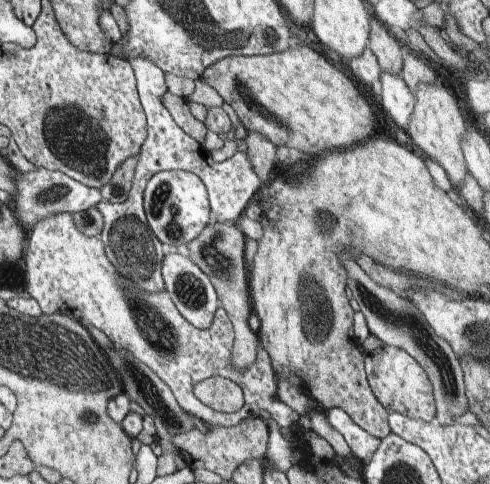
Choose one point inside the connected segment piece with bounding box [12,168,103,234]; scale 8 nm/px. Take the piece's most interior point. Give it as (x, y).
(41, 193)

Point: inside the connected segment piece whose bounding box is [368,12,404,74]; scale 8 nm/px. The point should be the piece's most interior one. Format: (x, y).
(386, 47)

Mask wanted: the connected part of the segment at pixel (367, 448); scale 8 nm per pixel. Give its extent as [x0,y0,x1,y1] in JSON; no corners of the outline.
[324,407,381,466]

